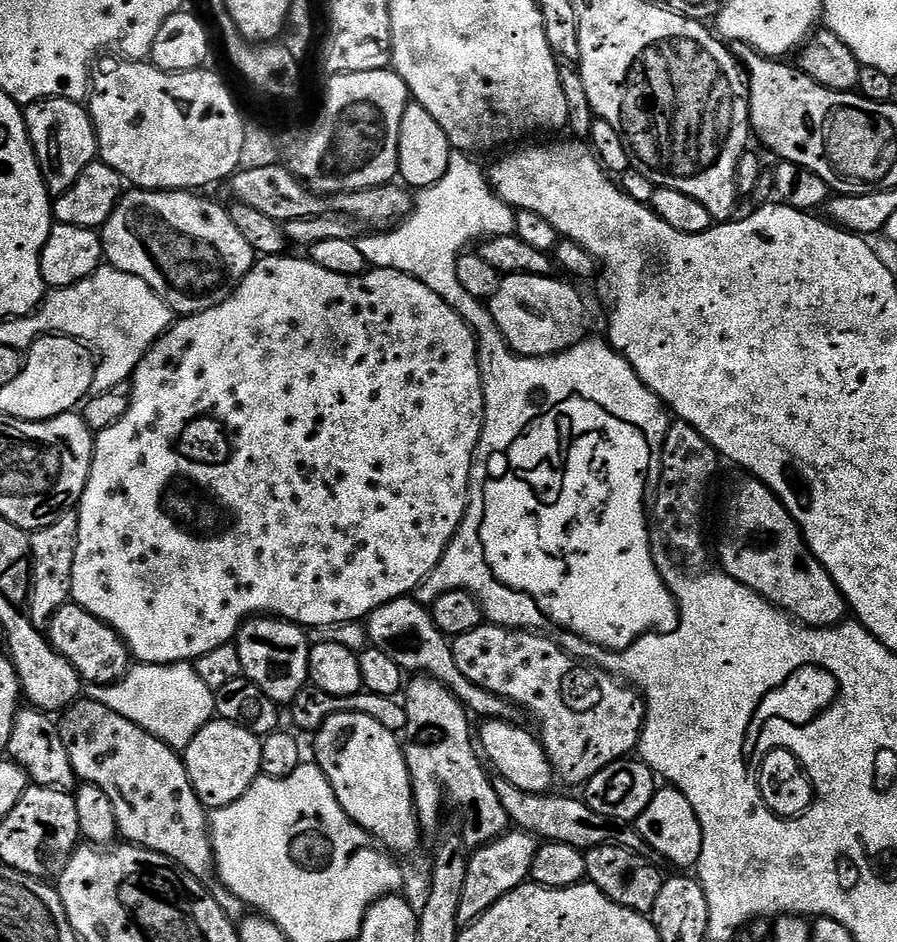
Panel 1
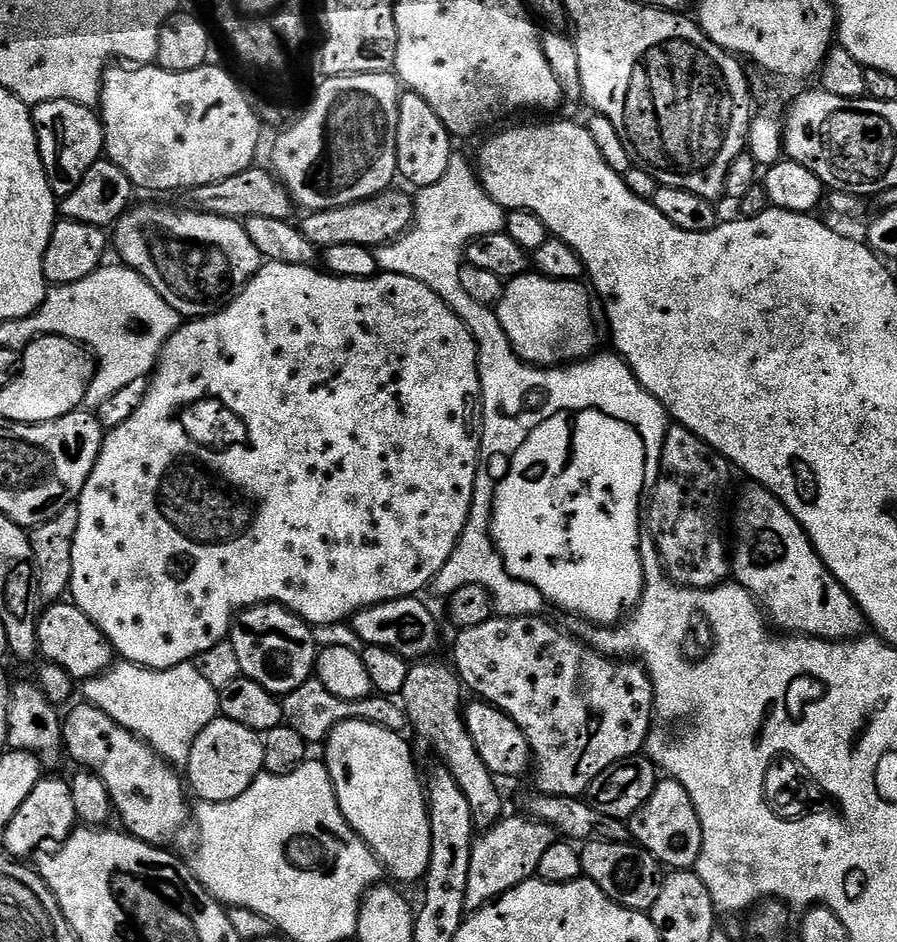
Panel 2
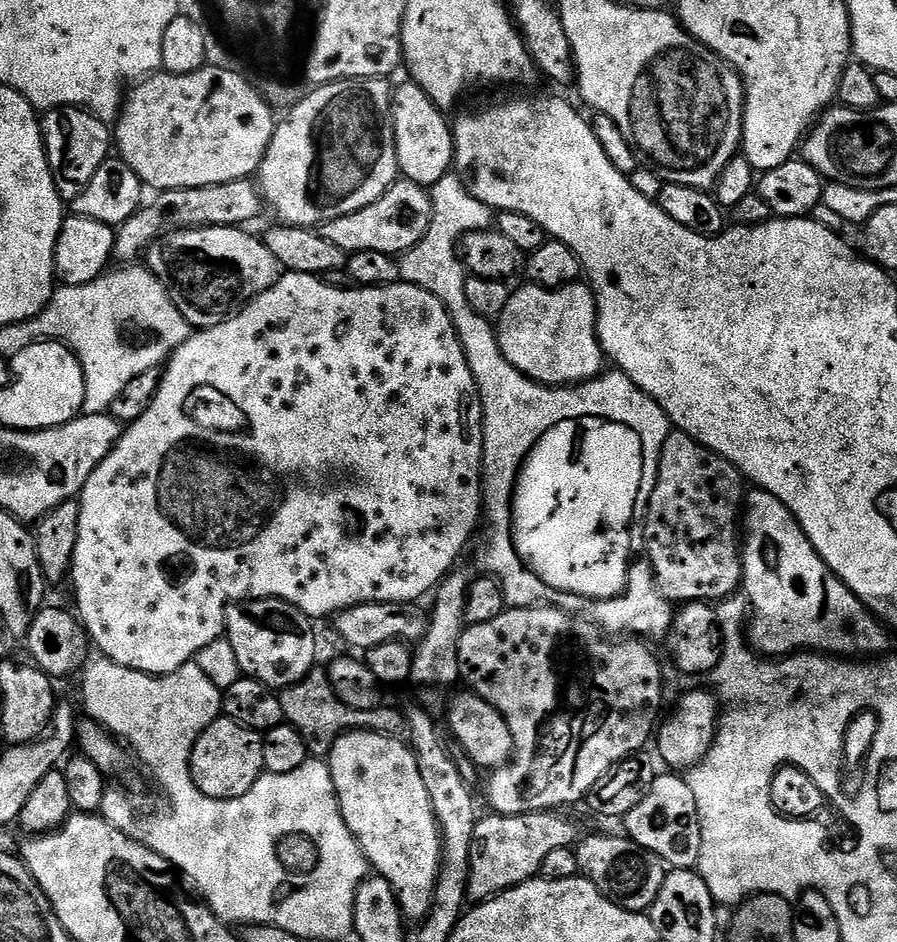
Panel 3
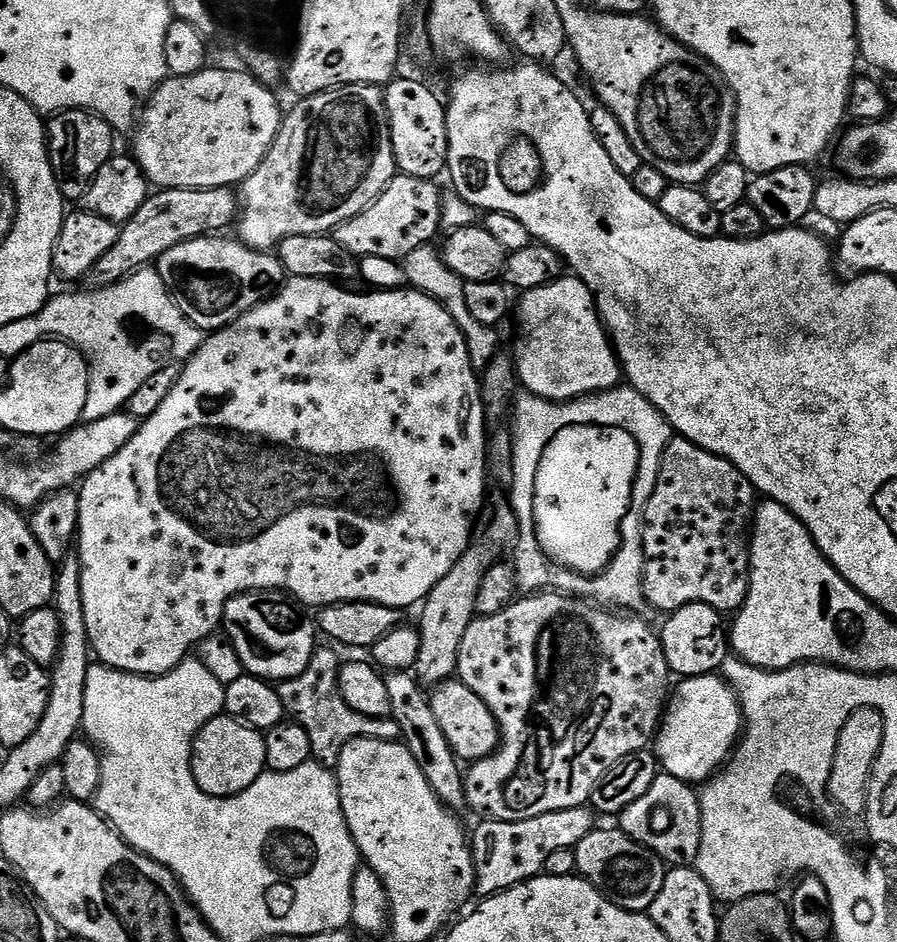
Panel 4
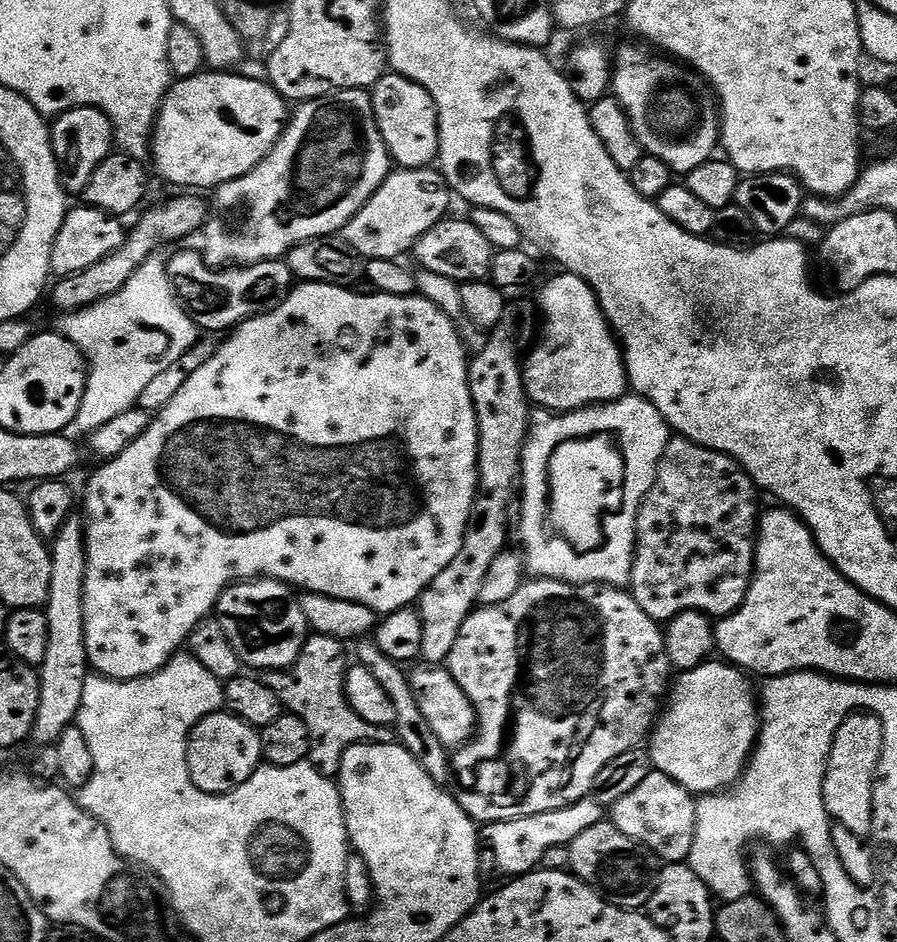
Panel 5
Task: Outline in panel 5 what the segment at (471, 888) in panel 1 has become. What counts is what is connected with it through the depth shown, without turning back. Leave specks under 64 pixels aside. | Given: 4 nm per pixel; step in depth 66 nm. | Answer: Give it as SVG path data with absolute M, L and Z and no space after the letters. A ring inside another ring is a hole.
M590 796L562 810L547 811L545 814L530 815L522 819L496 821L483 827L482 838L492 850L494 862L505 877L515 878L535 871L544 861L546 851L567 847L574 838L603 821L603 805Z

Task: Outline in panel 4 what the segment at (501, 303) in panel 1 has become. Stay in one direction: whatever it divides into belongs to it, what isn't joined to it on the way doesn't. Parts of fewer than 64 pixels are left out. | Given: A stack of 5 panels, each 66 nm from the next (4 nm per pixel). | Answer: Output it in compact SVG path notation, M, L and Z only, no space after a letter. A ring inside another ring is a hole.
M568 274L559 280L554 280L552 283L535 288L529 292L523 293L519 297L518 303L514 308L514 320L520 323L520 337L516 340L516 352L514 351L514 363L516 365L516 379L519 387L526 392L532 392L538 398L543 400L554 400L563 402L566 400L578 400L582 396L592 396L596 392L605 392L607 388L617 387L622 380L622 369L620 362L616 358L615 351L612 347L611 339L605 329L604 321L600 318L600 311L596 309L596 297L592 291L580 280L577 280L575 275Z

